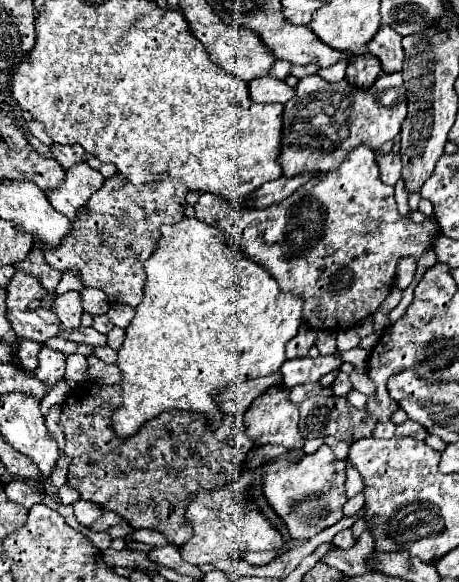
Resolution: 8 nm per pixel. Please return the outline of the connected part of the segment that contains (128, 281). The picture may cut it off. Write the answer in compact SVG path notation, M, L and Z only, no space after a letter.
M114 174L92 194L86 210L72 220L74 230L66 234L66 242L58 250L42 250L44 258L54 270L62 274L74 272L82 284L104 290L106 300L112 304L124 302L136 308L144 296L144 262L160 240L160 226L176 224L184 218L186 192L188 188L174 176L134 186L122 174Z

